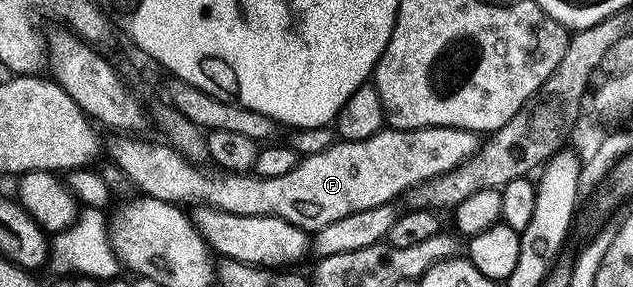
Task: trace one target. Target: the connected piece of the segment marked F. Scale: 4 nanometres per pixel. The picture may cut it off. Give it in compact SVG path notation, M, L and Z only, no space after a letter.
M384 127L379 130L379 132L374 133L372 137L369 139L361 139L360 141L345 141L342 139L336 140L336 145L331 145L328 147L328 149L323 149L320 151L320 153L311 153L308 155L308 157L300 156L298 160L296 160L295 165L292 169L289 171L285 171L285 175L277 175L276 177L257 177L252 175L251 173L224 173L222 169L218 167L206 167L207 169L202 169L203 165L196 163L192 161L191 159L187 157L183 157L181 153L178 152L174 148L174 146L168 144L168 143L160 143L161 145L158 145L155 141L143 141L147 139L140 139L138 136L131 135L126 138L127 145L115 145L111 149L111 154L109 154L110 160L115 163L116 167L120 168L121 171L125 173L125 175L128 176L128 178L132 181L134 188L138 190L142 196L145 197L152 197L153 199L161 199L162 201L169 201L172 205L178 205L180 207L194 207L197 205L211 205L215 209L221 209L225 212L232 213L233 215L239 215L239 216L273 216L273 217L280 217L281 220L287 220L290 224L296 225L297 228L306 231L308 234L314 235L316 232L318 232L319 229L328 227L331 223L336 223L339 219L343 219L346 216L353 215L354 212L359 211L365 211L367 208L376 208L378 205L386 205L388 203L394 202L396 199L394 197L402 198L404 194L406 194L408 189L412 189L417 183L421 183L422 181L428 181L429 179L433 179L433 175L445 175L445 171L453 171L453 167L457 167L461 163L465 163L471 156L474 155L474 153L479 150L479 146L481 144L481 137L480 134L474 133L471 129L454 129L453 127L425 127L424 129L393 129L390 127Z

